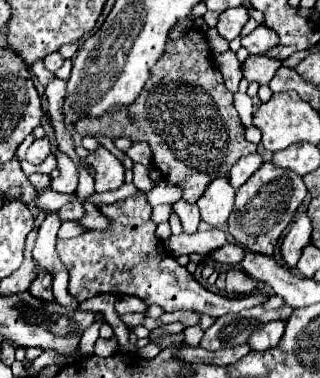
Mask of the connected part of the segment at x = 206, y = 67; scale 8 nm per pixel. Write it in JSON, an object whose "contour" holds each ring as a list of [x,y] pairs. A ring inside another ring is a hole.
{"contour":[[[189,29],[179,39],[167,41],[159,63],[153,65],[151,77],[145,83],[141,95],[135,99],[135,103],[131,103],[129,107],[111,107],[101,119],[79,119],[75,123],[75,131],[81,137],[101,133],[109,139],[127,137],[131,141],[149,141],[153,149],[155,167],[167,181],[183,185],[183,199],[189,203],[195,203],[215,177],[229,175],[229,169],[237,159],[257,151],[257,145],[249,143],[243,135],[241,119],[233,107],[233,93],[225,89],[221,73],[209,61],[209,43],[203,37],[203,31],[199,29]]]}

